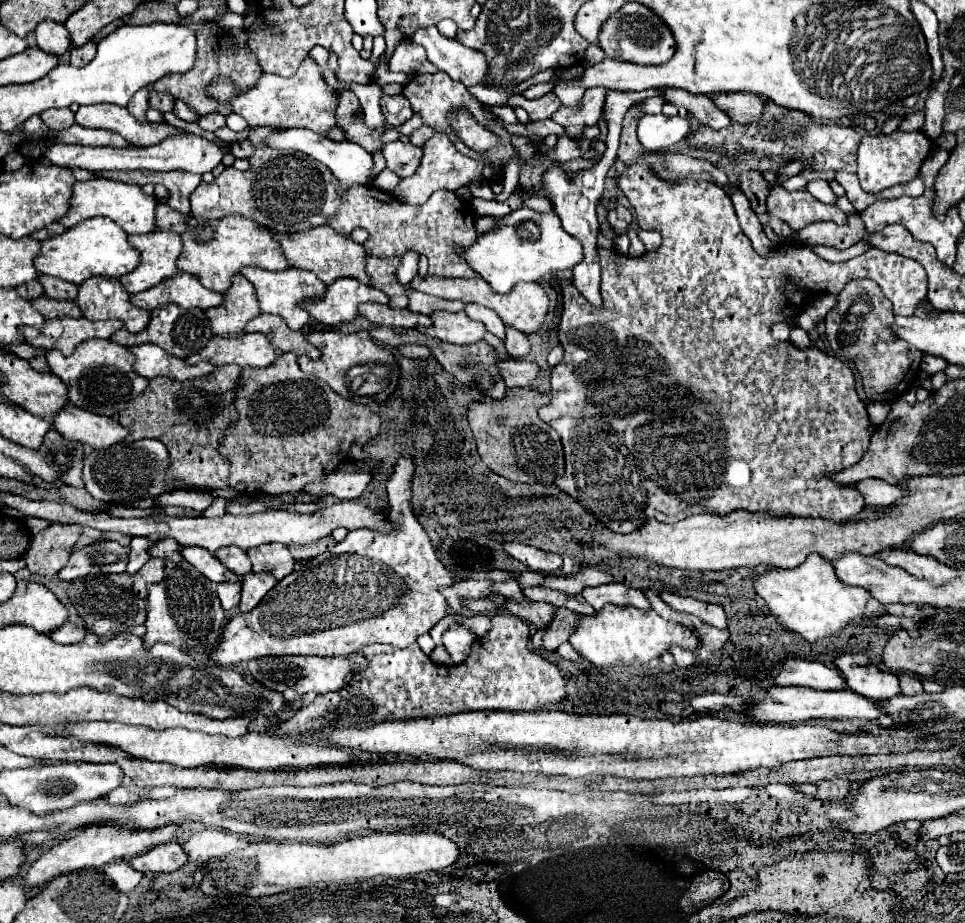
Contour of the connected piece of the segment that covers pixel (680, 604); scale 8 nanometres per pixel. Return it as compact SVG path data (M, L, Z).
M660 592L660 598L672 606L678 612L686 612L686 614L694 614L698 618L702 618L704 622L716 626L716 628L726 628L726 616L724 610L716 604L706 604L694 598L684 598L684 596L676 596L670 592Z

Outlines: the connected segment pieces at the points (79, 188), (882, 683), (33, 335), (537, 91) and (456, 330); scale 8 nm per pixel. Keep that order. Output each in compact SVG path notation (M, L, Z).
M92 178L86 182L76 182L70 208L62 220L58 220L64 228L76 226L80 220L88 220L94 216L106 216L114 220L126 234L148 234L154 230L154 208L158 200L154 196L146 196L140 186L124 184L106 178Z
M840 654L834 660L834 666L842 674L846 688L868 698L868 700L888 700L896 694L900 694L898 678L896 674L884 672L876 668L866 654Z
M56 318L46 320L42 328L22 326L18 328L24 336L24 342L44 350L60 350L64 356L70 356L72 350L88 338L110 338L124 324L120 320L90 322L86 318Z
M544 82L544 84L536 84L536 86L530 86L526 92L522 92L524 98L540 98L544 94L552 92L552 82Z
M438 310L430 314L432 326L420 328L424 334L436 336L438 340L446 340L452 344L472 344L482 340L486 328L482 322L474 322L466 312L446 312Z

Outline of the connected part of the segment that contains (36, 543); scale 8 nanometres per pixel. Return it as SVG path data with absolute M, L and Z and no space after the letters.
M58 522L50 524L44 532L36 534L30 542L30 548L24 556L28 570L38 576L58 574L66 566L80 534L82 528L78 526L58 524Z

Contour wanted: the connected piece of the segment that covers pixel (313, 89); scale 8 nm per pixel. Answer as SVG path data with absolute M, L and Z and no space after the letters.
M306 58L298 72L292 78L282 78L274 74L262 74L254 86L250 86L244 92L236 92L236 86L226 76L214 78L212 84L208 84L206 94L220 104L228 104L234 114L240 114L246 118L250 126L266 126L266 128L310 128L318 134L326 134L336 124L336 106L338 98L332 90L328 90L328 84L322 80L320 68Z

